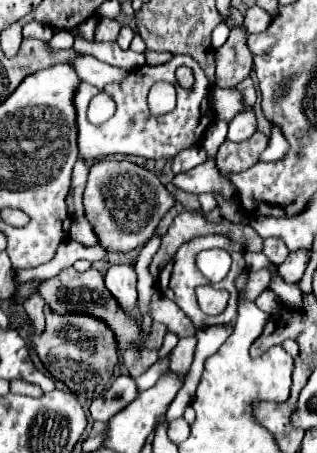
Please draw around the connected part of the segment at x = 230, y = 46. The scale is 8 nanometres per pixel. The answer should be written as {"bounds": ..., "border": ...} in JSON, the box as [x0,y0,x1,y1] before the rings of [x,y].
{"bounds":[216,28,252,88],"border":[[[232,28],[230,38],[222,48],[216,52],[216,62],[218,62],[218,86],[230,88],[242,82],[250,70],[252,70],[252,54],[246,44],[248,32],[244,28]]]}

